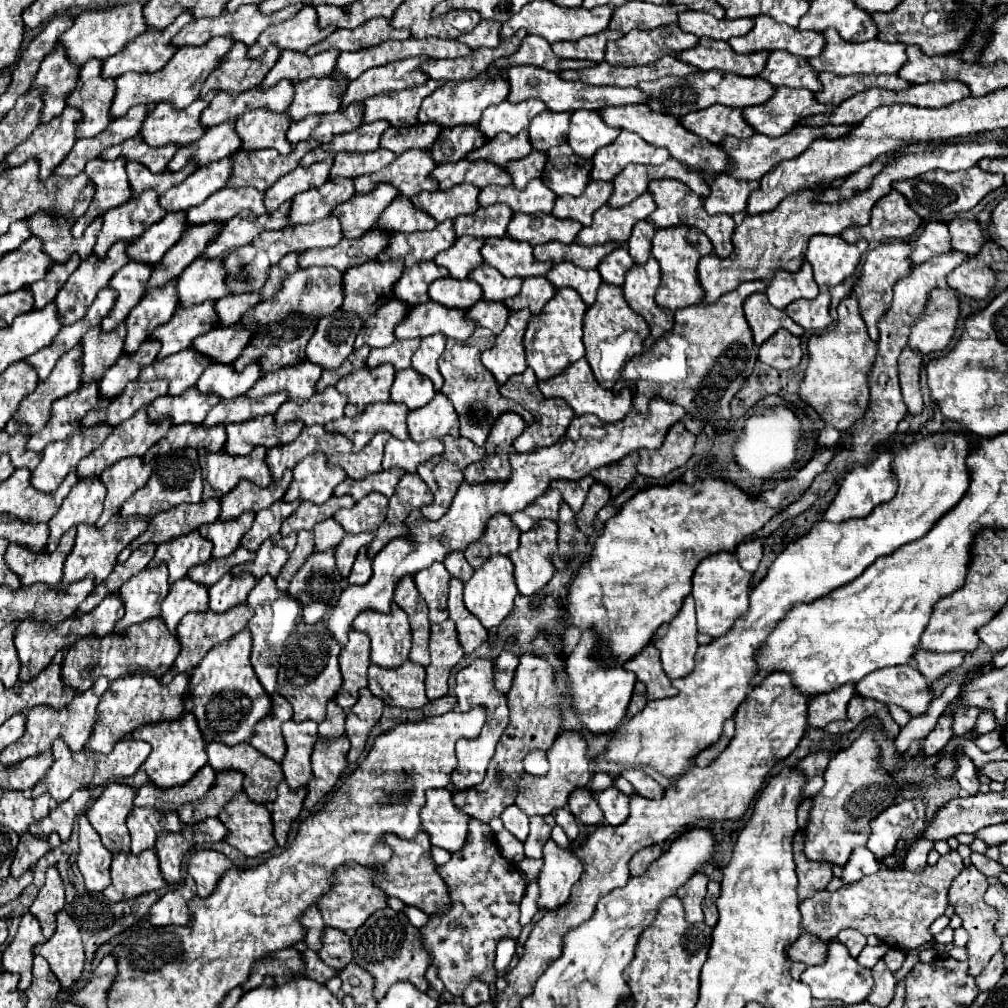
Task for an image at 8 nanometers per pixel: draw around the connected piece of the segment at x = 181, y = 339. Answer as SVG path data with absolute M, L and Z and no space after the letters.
M205 301L189 309L177 309L177 313L165 325L159 325L151 339L161 341L159 359L179 353L185 347L191 347L193 339L217 327L217 313L213 309L215 301Z

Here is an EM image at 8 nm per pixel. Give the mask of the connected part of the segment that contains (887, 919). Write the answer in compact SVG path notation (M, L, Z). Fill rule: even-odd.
M951 851L939 857L937 865L927 865L921 875L911 873L909 869L881 869L875 875L863 877L861 881L845 885L833 893L823 889L821 893L815 893L811 899L805 899L799 905L803 933L813 933L819 941L831 943L837 939L839 931L855 929L863 935L879 937L881 943L893 949L917 949L925 943L933 943L935 939L929 927L945 913L949 905L947 891L951 887L951 881L961 871L963 859L957 851Z

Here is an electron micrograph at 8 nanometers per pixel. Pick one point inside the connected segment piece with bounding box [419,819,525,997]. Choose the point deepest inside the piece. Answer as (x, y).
(485, 890)

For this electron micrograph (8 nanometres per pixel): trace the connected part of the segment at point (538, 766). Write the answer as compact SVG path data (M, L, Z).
M538 749L531 750L523 760L525 771L532 775L544 775L549 769L546 752Z

